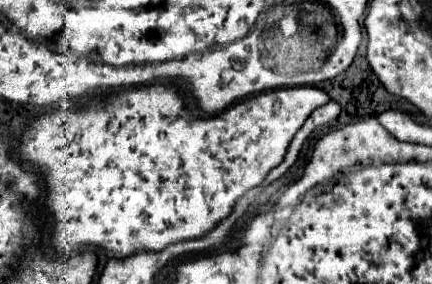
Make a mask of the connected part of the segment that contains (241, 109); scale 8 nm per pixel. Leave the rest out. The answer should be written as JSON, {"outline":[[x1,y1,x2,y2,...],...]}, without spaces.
{"outline":[[143,85,143,87,131,87,131,89,123,89,117,91,109,97,103,97,101,101,91,101,85,109,81,111,71,111,71,109,55,109,51,113,43,113,37,119,33,119,29,123,29,127,25,129,25,133,21,135,19,152,22,162,31,164,35,169,40,170,45,177,46,188,48,191,47,203,45,207,51,213,54,224,51,226,51,243,49,241,41,242,41,251,44,257,49,257,49,252,55,255,71,257,79,247,99,247,105,249,107,259,125,259,131,257,139,251,163,251,165,247,173,245,173,243,181,243,181,241,189,241,189,239,199,239,205,237,209,231,213,231,213,227,217,227,217,223,221,223,223,219,229,217,229,213,233,211,235,201,249,189,261,185,265,181,265,177,269,175,269,171,273,167,277,167,285,153,287,147,291,143,291,139,295,137,295,133,301,129,301,125,305,123,305,119,321,105,329,103,329,95,323,89,317,87,281,87,281,89,273,89,273,91,263,91,257,93,245,101,241,101,239,105,231,105,229,109,211,115,211,117,199,117,193,115,191,111,187,111,185,101,181,99,179,91,175,85]]}

